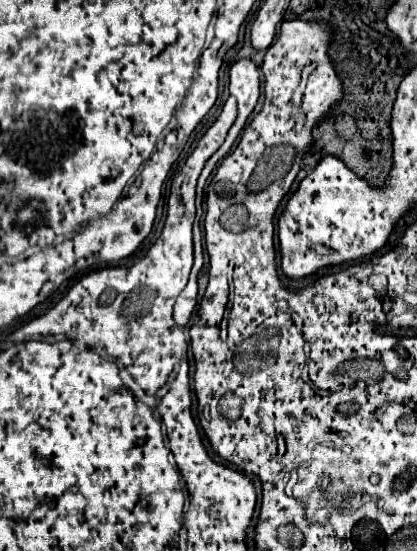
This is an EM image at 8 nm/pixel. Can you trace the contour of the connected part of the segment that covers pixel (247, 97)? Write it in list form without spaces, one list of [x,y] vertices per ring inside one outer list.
[[[238,60],[230,68],[230,94],[236,96],[236,102],[238,102],[236,124],[232,124],[224,144],[220,146],[220,150],[214,152],[214,156],[204,166],[202,176],[208,176],[212,172],[212,168],[214,168],[214,164],[218,160],[222,160],[230,152],[234,140],[238,138],[240,130],[248,122],[248,116],[250,116],[250,112],[254,110],[254,106],[256,106],[256,102],[260,98],[260,74],[256,72],[256,66],[254,66],[252,60]]]

